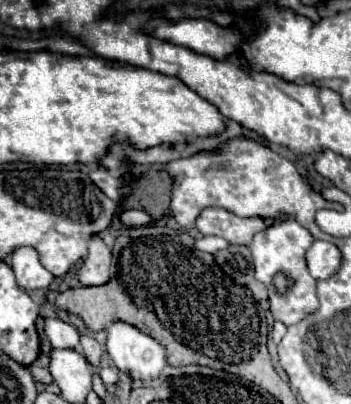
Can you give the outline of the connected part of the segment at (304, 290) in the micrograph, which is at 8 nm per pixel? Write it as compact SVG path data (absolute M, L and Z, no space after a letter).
M288 217L272 223L268 231L256 233L250 243L256 279L268 287L270 313L274 321L282 321L284 325L296 325L320 309L316 297L316 279L312 279L304 257L312 241L314 235L306 227L302 227L294 217Z

